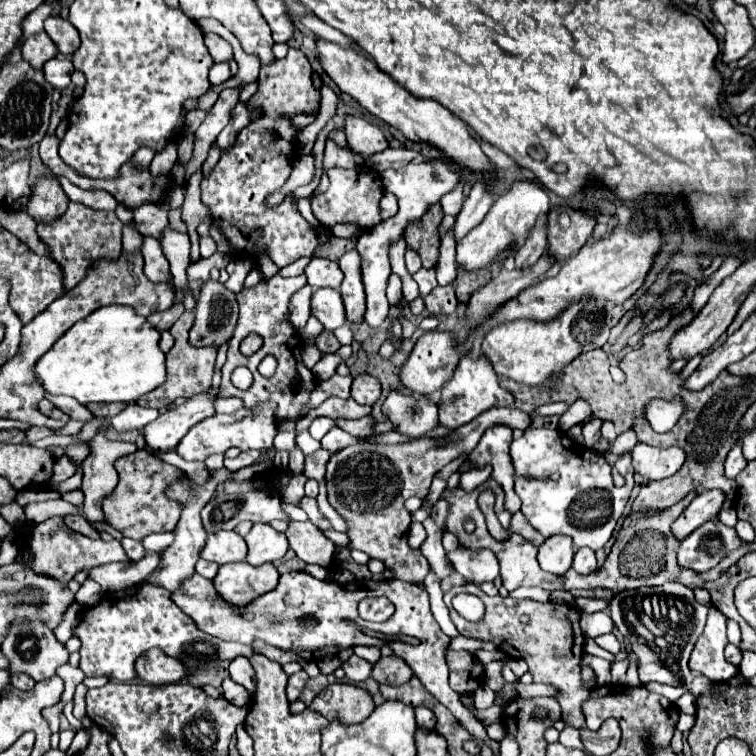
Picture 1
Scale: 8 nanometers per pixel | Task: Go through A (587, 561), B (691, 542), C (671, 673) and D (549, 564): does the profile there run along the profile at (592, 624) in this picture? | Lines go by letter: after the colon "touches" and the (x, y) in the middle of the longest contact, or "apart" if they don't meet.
A: apart
B: apart
C: touches (611, 618)
D: apart

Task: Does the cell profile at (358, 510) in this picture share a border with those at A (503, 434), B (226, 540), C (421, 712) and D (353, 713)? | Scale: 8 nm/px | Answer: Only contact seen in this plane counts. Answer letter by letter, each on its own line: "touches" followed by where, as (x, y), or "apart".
A: touches (487, 429)
B: apart
C: apart
D: apart

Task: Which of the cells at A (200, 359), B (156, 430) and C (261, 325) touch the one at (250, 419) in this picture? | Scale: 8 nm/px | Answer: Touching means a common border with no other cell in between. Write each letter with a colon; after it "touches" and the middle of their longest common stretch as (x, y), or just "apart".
A: apart
B: touches (191, 427)
C: touches (264, 402)

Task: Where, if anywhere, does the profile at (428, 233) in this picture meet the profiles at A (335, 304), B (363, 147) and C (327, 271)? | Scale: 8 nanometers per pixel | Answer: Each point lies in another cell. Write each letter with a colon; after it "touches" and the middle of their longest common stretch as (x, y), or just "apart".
A: apart
B: apart
C: apart

